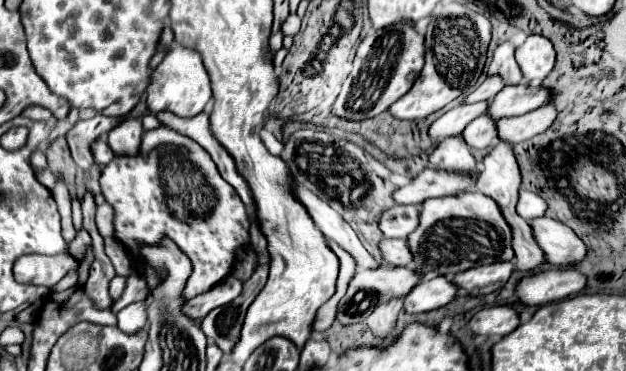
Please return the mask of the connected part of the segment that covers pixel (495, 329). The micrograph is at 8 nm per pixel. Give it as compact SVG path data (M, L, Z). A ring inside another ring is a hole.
M499 305L499 307L481 309L479 313L475 313L467 327L473 335L505 337L509 331L515 331L519 327L519 317L515 309L507 305Z

